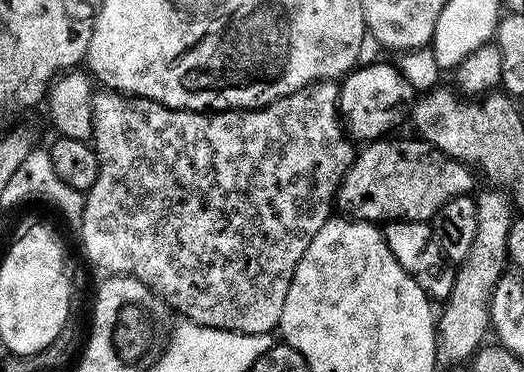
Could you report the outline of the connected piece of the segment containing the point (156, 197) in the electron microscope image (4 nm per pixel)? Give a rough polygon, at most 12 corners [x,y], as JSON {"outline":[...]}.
{"outline":[[339,87],[91,101],[88,261],[274,332],[357,154]]}

